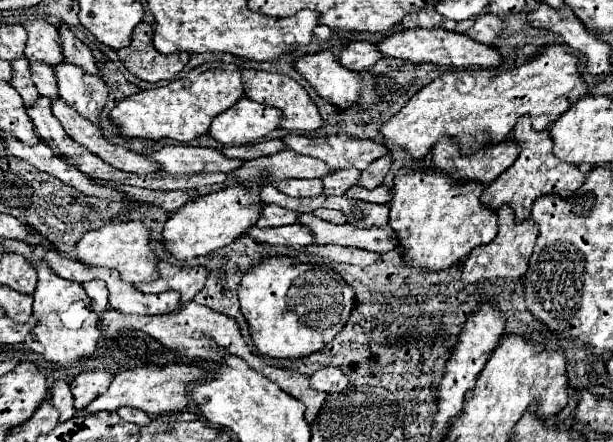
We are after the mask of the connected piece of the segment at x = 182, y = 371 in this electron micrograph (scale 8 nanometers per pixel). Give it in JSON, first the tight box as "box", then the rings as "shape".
{"box":[82,365,204,415],"shape":[[[148,365],[148,367],[136,367],[124,373],[118,373],[114,381],[110,383],[108,391],[98,395],[94,401],[86,405],[82,413],[96,413],[96,411],[116,411],[118,407],[134,407],[140,409],[148,415],[164,415],[164,413],[174,413],[174,411],[184,411],[186,405],[190,403],[188,389],[186,385],[190,381],[202,379],[204,369],[194,367],[194,365],[168,365],[164,369]]]}

